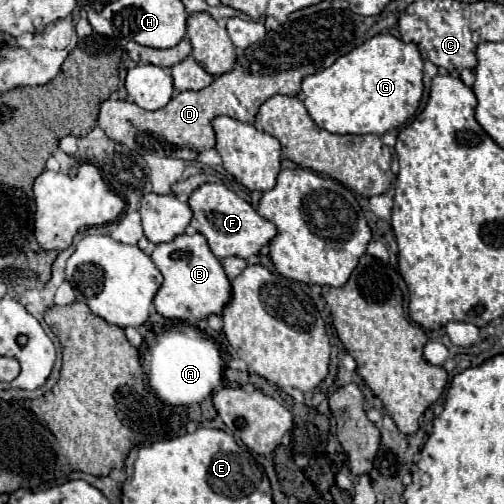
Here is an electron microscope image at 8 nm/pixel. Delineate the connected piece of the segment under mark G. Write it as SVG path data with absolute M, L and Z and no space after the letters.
M379 33L371 39L367 39L363 45L359 45L353 51L349 51L347 55L339 57L331 67L323 69L319 73L307 75L303 79L303 87L299 93L311 119L321 129L325 129L329 133L337 133L337 135L347 135L347 133L383 135L389 129L397 129L415 115L415 111L419 109L419 103L421 103L421 95L423 95L423 59L421 59L417 47L413 47L413 43L405 43L389 33Z

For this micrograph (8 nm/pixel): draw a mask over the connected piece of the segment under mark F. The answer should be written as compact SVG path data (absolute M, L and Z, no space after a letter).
M219 183L199 185L189 197L189 207L193 211L191 225L197 229L197 233L205 235L209 249L219 259L225 257L249 259L251 255L257 255L263 245L269 245L269 241L277 235L277 229L271 221L263 219L245 199L237 197L231 189Z

